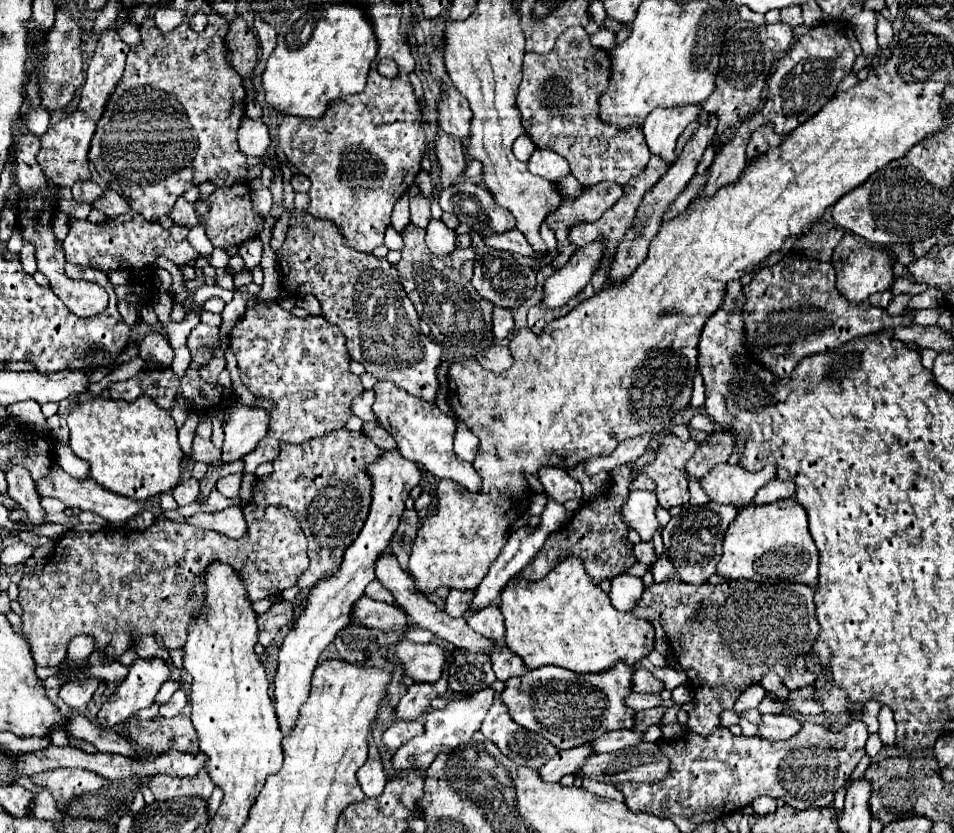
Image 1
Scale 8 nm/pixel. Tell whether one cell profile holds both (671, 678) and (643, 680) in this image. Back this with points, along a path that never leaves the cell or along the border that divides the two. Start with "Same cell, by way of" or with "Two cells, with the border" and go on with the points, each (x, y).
Two cells, with the border (638, 666), (644, 666), (647, 670), (650, 670), (652, 674), (654, 674), (655, 678), (658, 678), (658, 680), (660, 680), (664, 684), (665, 689)

